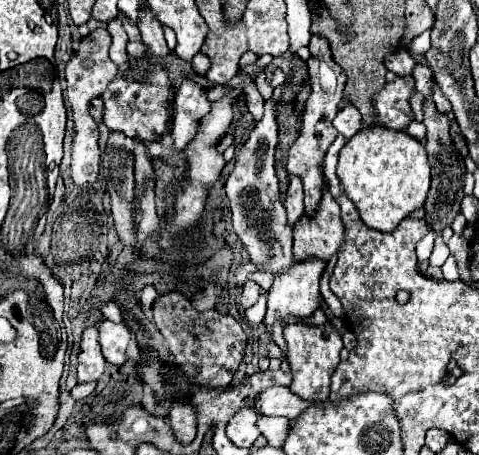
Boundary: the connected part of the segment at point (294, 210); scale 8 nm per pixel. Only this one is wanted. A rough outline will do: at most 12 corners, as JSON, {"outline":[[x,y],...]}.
{"outline":[[291,177],[285,197],[289,225],[303,217],[303,185]]}

